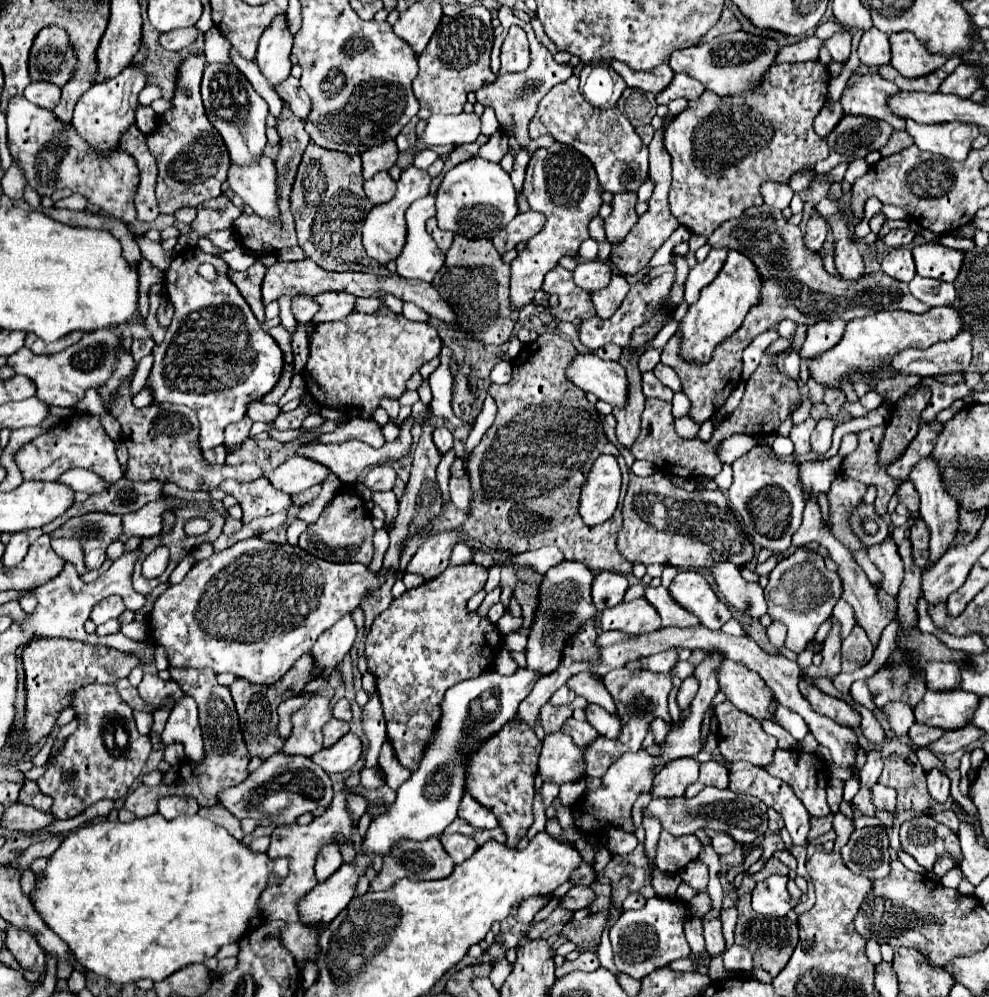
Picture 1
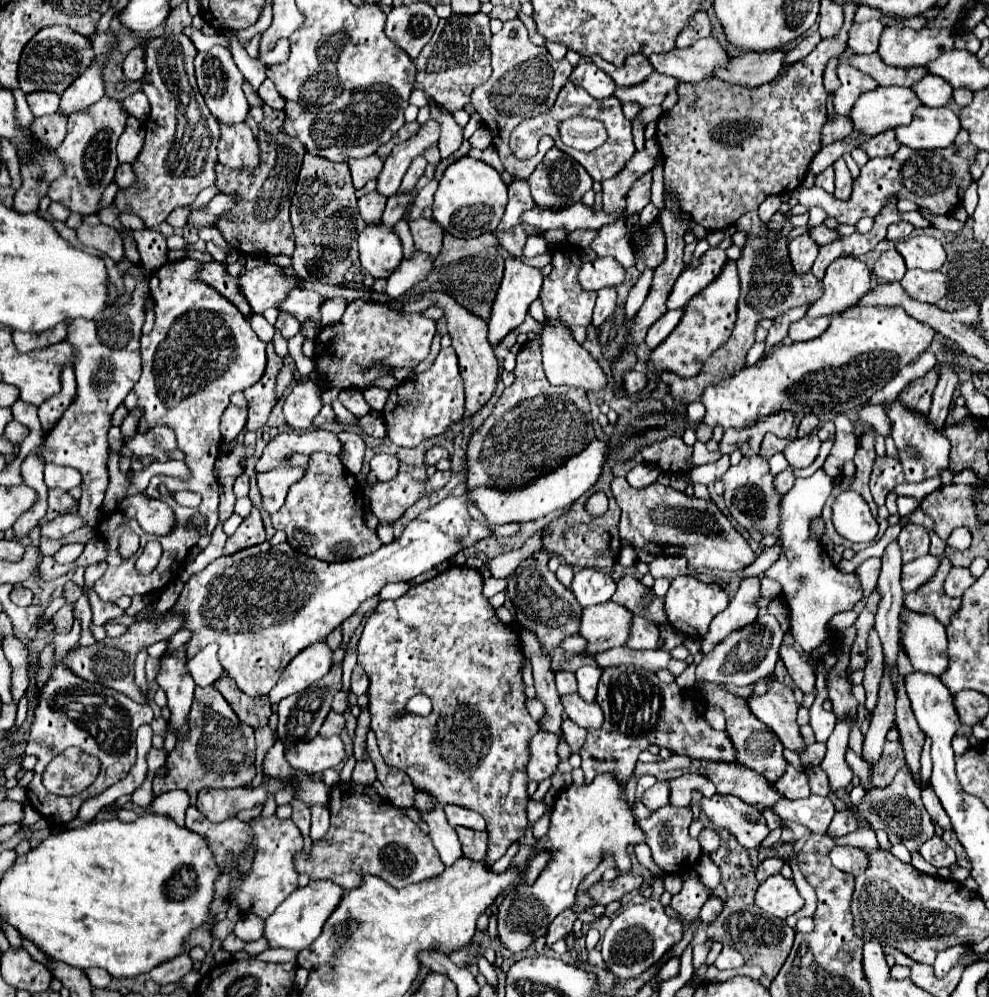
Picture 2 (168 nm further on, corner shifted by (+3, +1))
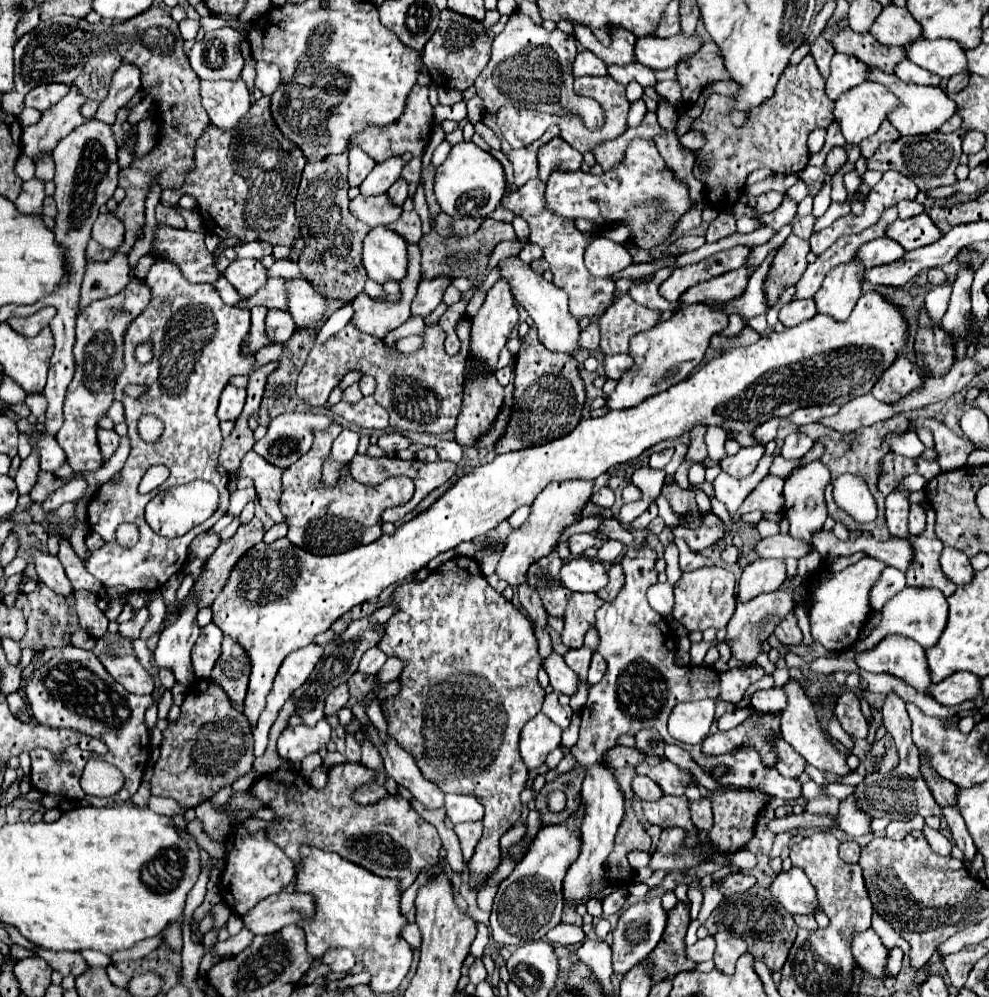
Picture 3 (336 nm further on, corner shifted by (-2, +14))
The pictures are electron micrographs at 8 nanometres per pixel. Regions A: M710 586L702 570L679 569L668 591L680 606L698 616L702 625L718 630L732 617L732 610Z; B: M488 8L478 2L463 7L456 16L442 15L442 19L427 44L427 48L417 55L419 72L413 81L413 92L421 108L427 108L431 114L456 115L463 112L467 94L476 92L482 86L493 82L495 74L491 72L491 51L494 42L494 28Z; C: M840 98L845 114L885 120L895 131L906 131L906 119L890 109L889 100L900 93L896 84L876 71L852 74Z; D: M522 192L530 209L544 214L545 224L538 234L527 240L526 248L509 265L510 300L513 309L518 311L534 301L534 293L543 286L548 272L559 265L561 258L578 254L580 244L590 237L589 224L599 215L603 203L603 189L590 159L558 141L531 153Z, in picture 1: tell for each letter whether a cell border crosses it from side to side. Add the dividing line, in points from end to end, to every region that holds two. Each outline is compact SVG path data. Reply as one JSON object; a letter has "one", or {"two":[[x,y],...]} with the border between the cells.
{"A":"one","B":"one","C":"one","D":"one"}

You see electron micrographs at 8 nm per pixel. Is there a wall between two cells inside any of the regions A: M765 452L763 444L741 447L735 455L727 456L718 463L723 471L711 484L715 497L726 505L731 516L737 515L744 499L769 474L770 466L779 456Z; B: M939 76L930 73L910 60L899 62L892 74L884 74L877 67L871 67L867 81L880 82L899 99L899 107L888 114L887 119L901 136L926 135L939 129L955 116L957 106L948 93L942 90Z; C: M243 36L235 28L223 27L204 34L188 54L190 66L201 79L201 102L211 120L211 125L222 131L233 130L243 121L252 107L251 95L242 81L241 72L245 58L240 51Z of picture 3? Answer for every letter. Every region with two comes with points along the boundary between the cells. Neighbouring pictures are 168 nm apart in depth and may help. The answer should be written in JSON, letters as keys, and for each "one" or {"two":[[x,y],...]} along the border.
{"A":{"two":[[765,454],[750,475],[736,478],[723,471]]},"B":{"two":[[892,73],[907,83],[937,86]]},"C":{"two":[[241,77],[233,80],[201,80]]}}

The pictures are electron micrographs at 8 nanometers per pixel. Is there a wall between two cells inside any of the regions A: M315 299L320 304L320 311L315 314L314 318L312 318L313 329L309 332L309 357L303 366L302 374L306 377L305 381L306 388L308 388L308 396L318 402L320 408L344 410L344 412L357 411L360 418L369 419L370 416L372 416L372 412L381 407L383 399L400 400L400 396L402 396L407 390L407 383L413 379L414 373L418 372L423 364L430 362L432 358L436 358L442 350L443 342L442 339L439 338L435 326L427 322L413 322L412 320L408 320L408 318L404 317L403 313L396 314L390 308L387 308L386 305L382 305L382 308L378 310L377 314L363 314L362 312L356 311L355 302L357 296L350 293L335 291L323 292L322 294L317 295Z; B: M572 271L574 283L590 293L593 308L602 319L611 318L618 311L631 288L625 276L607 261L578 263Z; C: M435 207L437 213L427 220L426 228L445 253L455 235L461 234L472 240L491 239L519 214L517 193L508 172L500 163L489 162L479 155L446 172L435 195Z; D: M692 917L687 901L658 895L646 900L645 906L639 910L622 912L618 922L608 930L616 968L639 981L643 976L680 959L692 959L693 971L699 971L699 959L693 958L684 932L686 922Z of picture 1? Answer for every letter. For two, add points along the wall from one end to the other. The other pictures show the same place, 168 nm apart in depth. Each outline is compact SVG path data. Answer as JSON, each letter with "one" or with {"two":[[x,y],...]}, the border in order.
{"A":{"two":[[355,311],[346,318],[320,321],[313,324]]},"B":{"two":[[614,270],[606,285],[590,293]]},"C":{"two":[[436,217],[436,224],[440,228],[455,234]]},"D":"one"}

